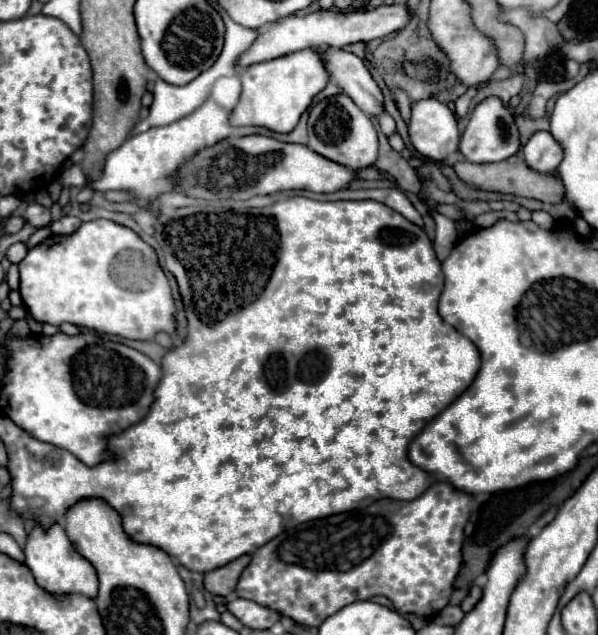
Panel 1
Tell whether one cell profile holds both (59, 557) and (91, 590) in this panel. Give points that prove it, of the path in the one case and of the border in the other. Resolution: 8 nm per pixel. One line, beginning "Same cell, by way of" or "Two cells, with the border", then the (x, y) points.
Same cell, by way of (77, 573)

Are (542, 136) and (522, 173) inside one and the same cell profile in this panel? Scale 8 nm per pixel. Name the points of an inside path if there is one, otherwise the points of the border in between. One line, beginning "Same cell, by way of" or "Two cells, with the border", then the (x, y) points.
Two cells, with the border (520, 154), (522, 158), (526, 160), (527, 165), (529, 165), (529, 167), (534, 168), (535, 171), (547, 172), (550, 174), (556, 172)

